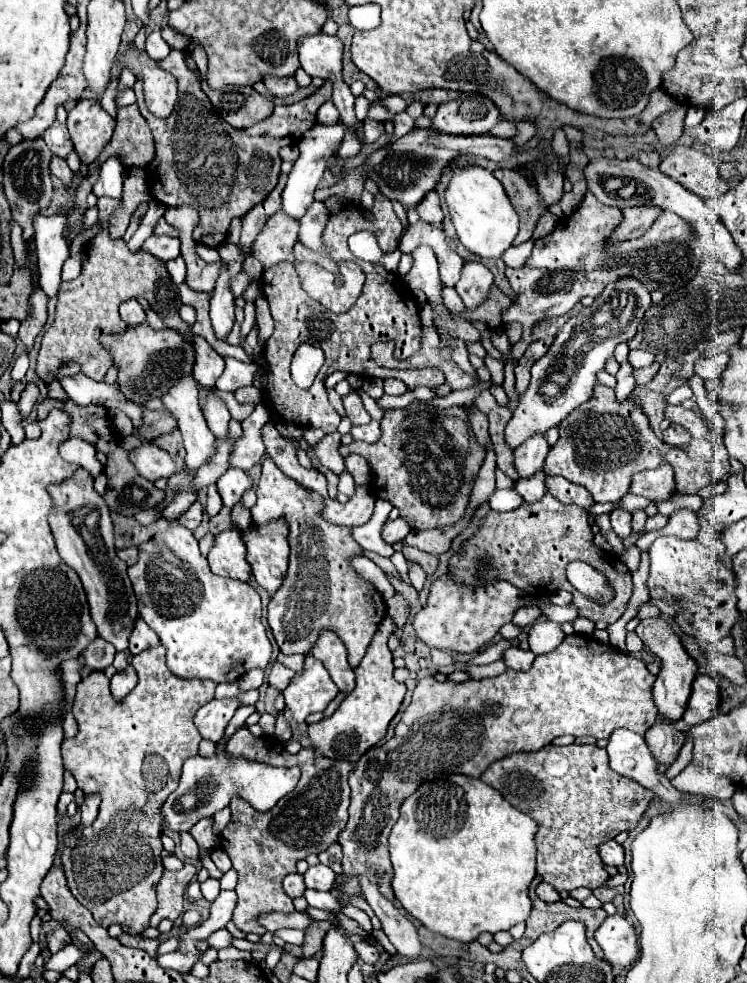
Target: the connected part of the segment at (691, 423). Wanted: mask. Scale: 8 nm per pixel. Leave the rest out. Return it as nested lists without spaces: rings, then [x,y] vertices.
[[[666,405],[664,417],[670,419],[672,423],[686,427],[694,439],[708,439],[710,437],[710,431],[704,427],[704,421],[690,409],[684,409],[680,405]]]

